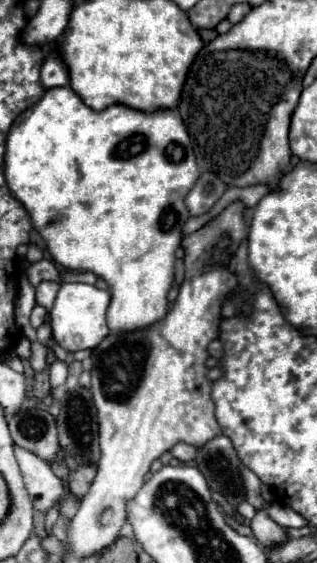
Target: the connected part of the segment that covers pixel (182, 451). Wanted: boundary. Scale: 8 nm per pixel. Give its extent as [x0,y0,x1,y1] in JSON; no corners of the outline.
[173,443,197,461]

